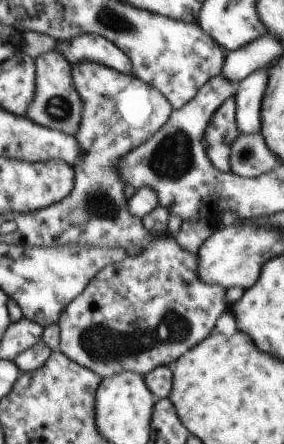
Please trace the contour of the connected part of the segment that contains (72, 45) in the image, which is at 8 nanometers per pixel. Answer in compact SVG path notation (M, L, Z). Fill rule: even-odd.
M82 34L71 40L56 40L55 50L71 65L95 62L95 64L102 64L119 71L121 74L131 75L132 64L129 56L121 48L117 48L113 42L97 34Z

